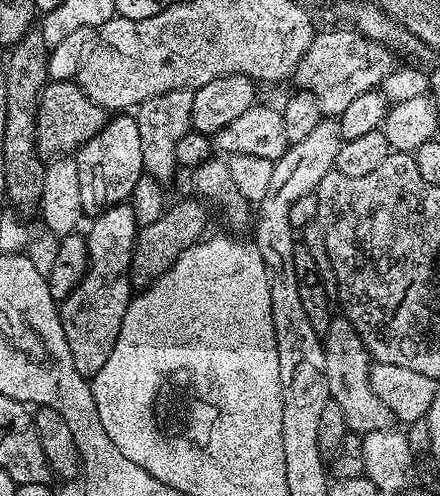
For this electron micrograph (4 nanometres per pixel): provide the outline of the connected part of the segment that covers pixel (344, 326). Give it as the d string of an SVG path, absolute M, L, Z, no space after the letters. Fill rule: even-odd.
M343 314L333 315L330 326L322 334L324 341L324 373L328 383L328 395L342 410L342 418L346 418L349 432L373 432L393 427L394 417L390 406L378 399L378 394L370 390L368 370L370 357L368 348L362 342L358 330Z

